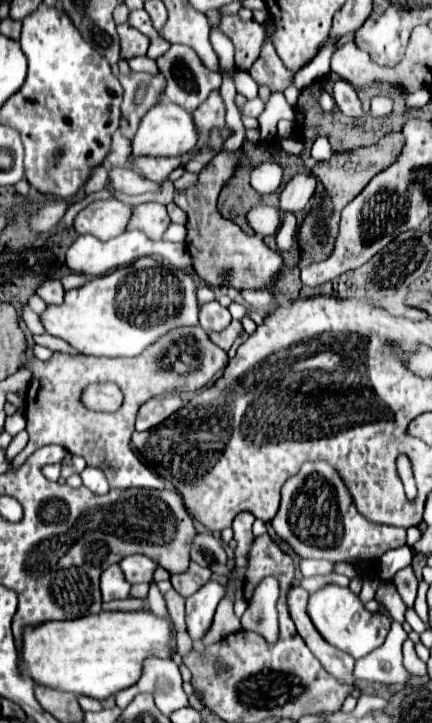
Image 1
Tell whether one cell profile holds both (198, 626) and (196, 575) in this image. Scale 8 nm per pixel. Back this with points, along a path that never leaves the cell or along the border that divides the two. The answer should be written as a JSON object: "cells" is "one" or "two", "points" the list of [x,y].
{"cells":"two","points":[[186,599],[189,596],[192,596],[197,590],[200,590],[201,586],[204,586],[207,582],[209,582],[210,579],[214,577]]}

